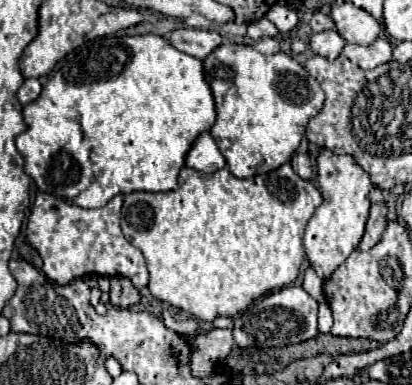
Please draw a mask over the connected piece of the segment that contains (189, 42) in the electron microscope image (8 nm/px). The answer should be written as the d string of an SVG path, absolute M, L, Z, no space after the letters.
M178 28L168 36L170 46L190 56L204 60L216 46L222 44L222 36L212 30L194 30L194 28Z

